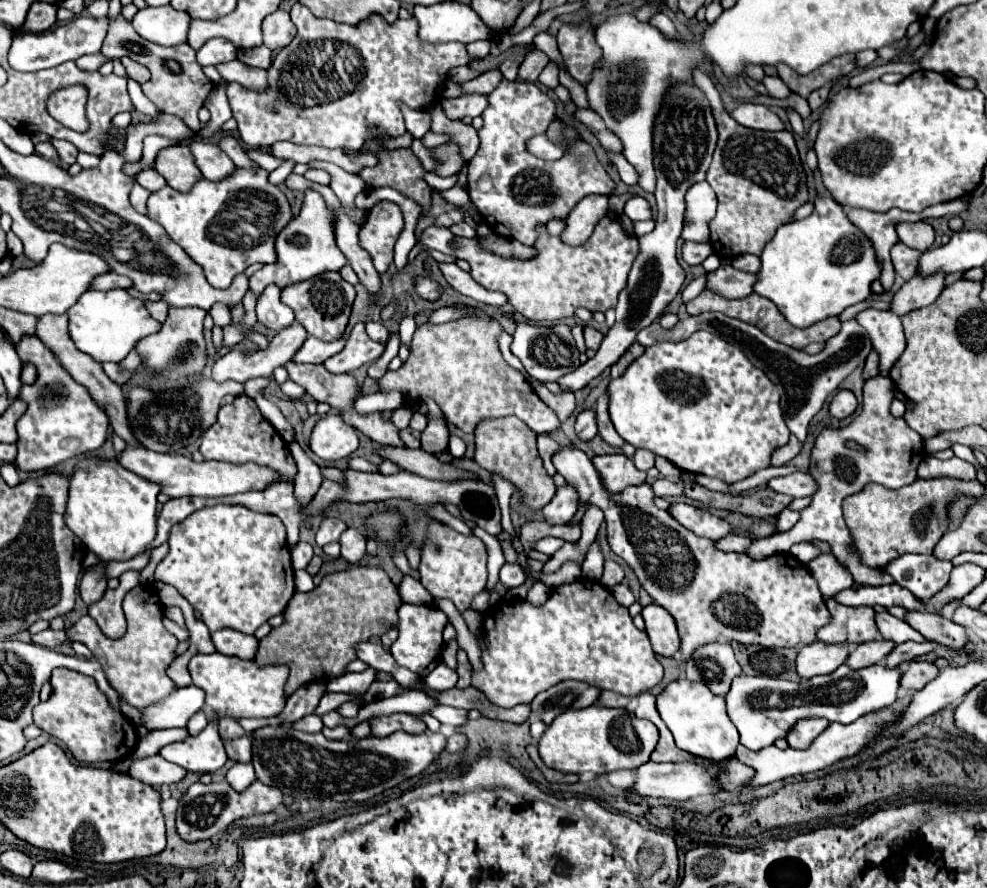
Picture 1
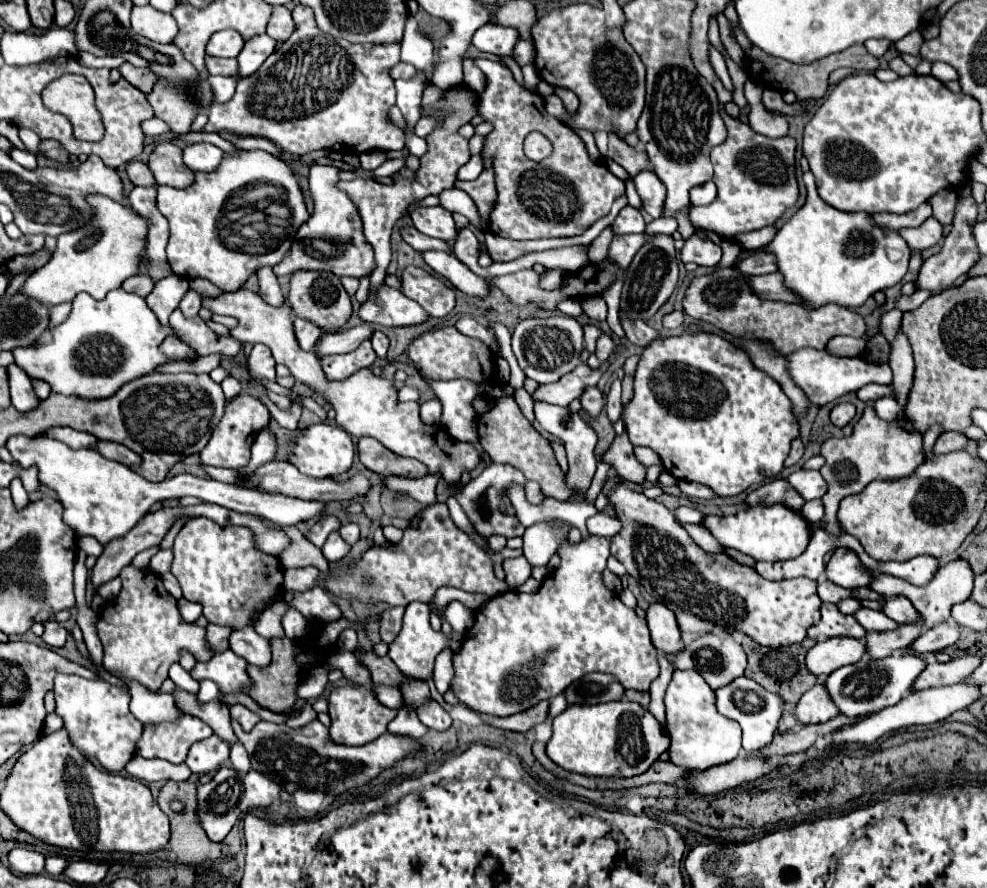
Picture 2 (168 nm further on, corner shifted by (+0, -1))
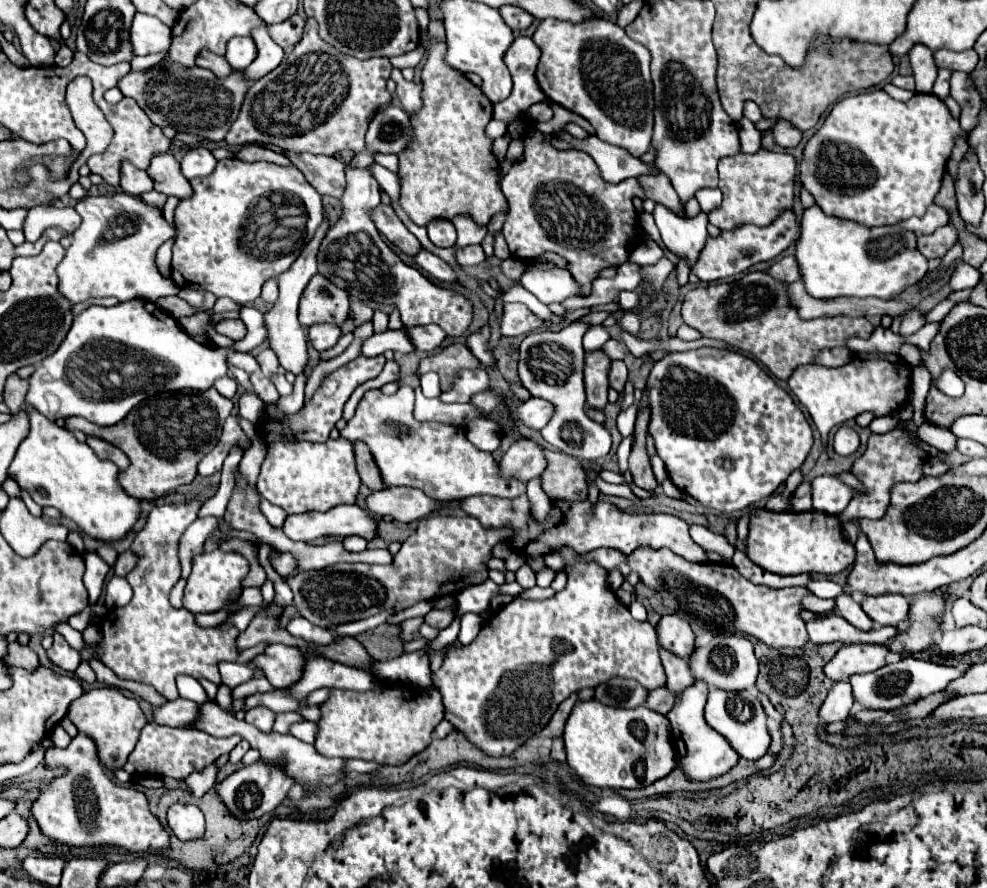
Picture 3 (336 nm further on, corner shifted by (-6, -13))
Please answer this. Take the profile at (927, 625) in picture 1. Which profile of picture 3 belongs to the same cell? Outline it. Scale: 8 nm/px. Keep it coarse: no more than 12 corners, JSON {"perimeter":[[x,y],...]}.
{"perimeter":[[896,594],[866,596],[862,610],[880,626],[898,626],[908,600]]}

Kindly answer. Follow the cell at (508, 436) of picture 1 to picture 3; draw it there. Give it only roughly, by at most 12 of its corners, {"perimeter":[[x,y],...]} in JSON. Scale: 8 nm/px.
{"perimeter":[[546,452],[542,490],[552,500],[588,500],[580,460]]}

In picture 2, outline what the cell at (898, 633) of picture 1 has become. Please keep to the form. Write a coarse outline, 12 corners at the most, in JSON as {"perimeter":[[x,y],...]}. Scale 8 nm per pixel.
{"perimeter":[[860,608],[854,618],[868,632],[894,630],[884,612]]}

